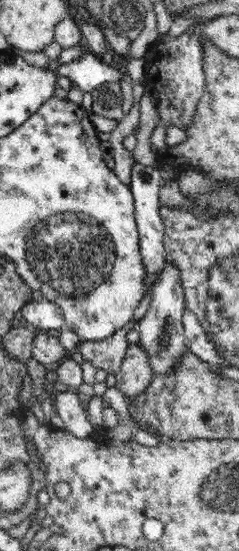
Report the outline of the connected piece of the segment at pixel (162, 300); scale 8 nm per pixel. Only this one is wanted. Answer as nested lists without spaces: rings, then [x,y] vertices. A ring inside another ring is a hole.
[[[165,259],[164,269],[160,274],[151,307],[143,319],[138,323],[138,333],[141,334],[138,343],[149,354],[150,364],[154,373],[165,373],[167,369],[177,366],[179,359],[187,349],[184,333],[183,315],[187,309],[185,291],[181,284],[181,272],[172,261]]]

